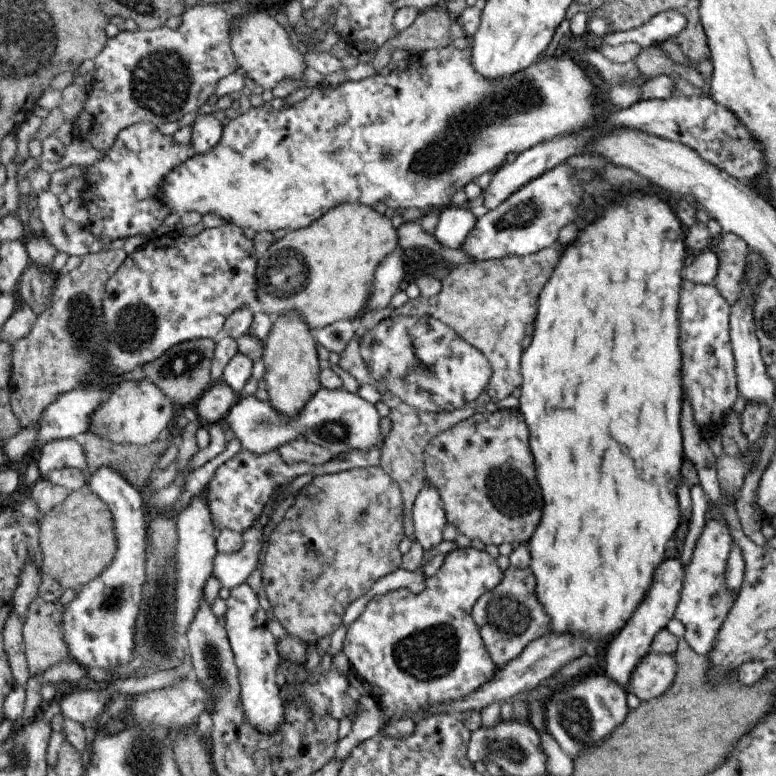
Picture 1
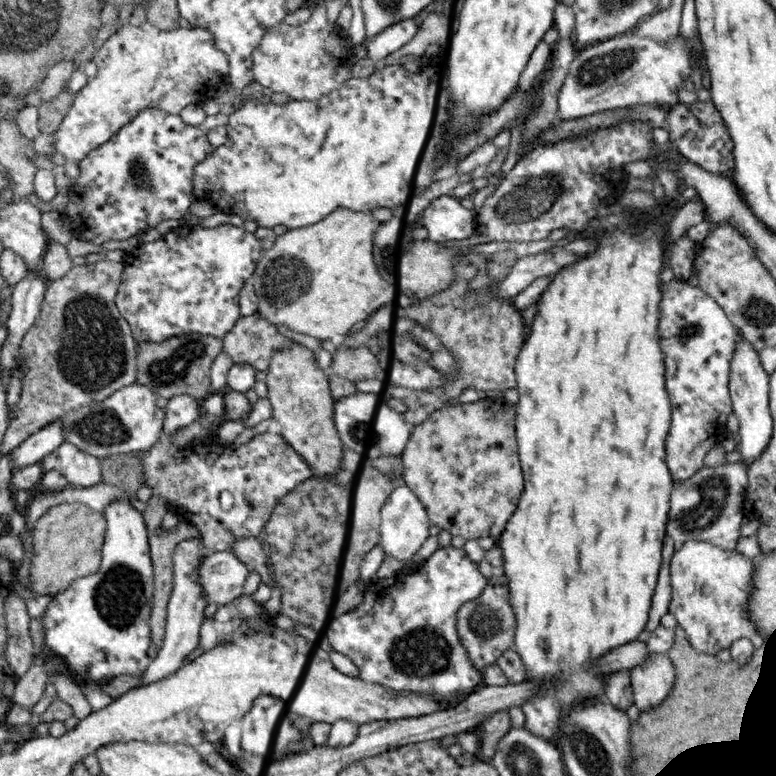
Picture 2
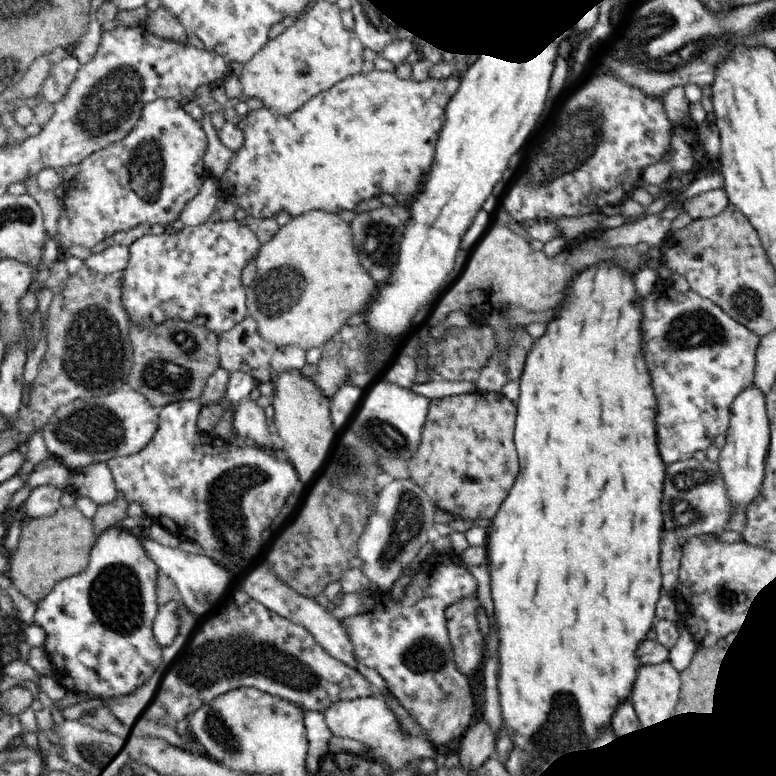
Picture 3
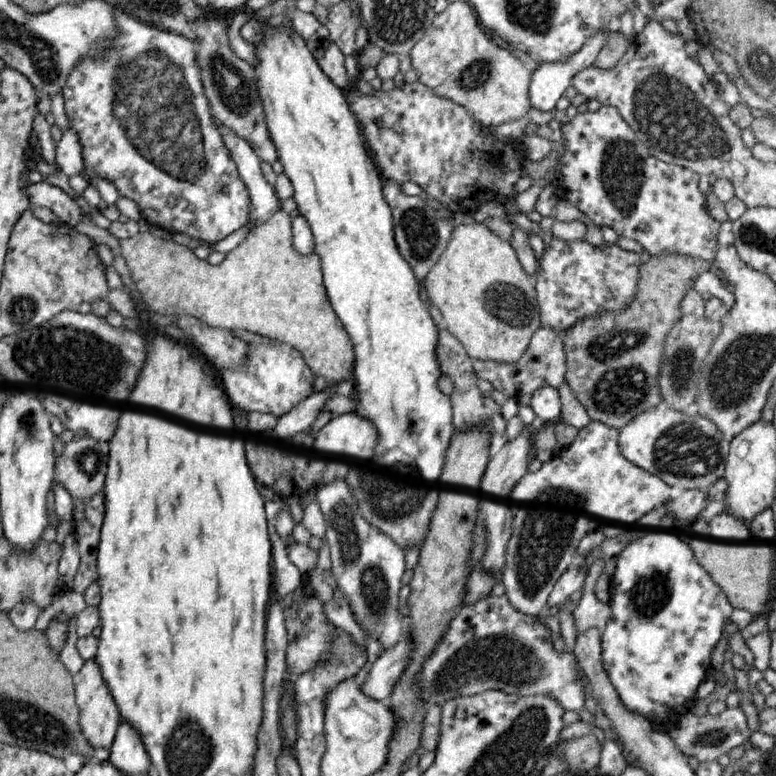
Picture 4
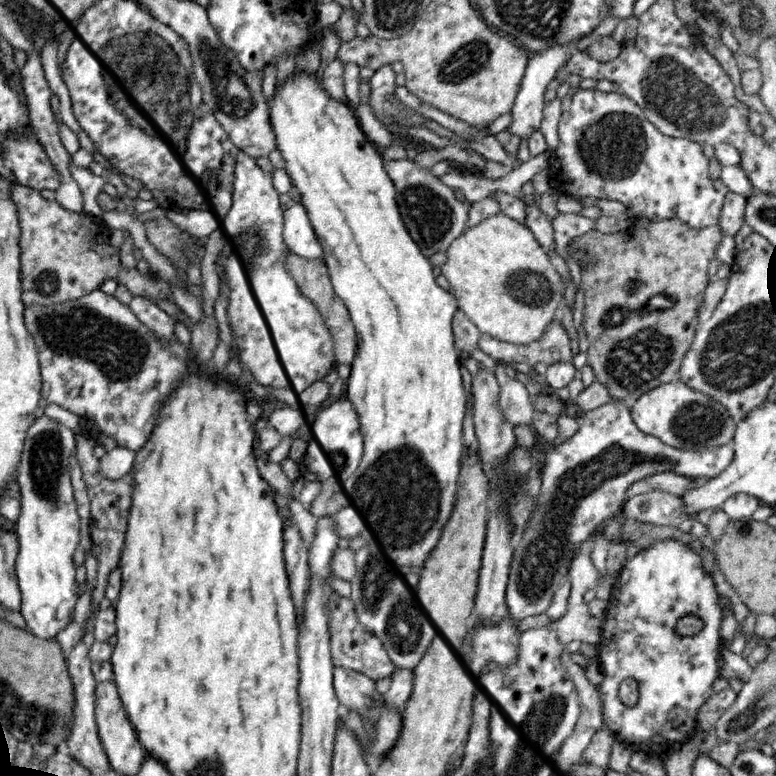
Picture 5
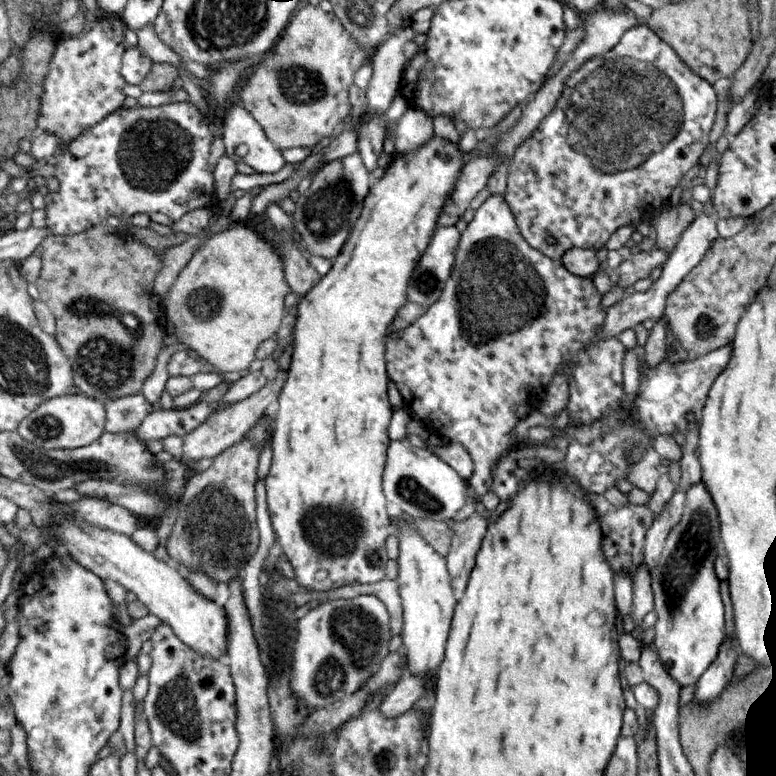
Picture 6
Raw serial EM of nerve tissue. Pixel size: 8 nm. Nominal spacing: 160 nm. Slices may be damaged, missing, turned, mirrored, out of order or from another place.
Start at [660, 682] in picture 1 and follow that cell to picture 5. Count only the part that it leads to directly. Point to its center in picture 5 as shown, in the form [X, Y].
[123, 751]

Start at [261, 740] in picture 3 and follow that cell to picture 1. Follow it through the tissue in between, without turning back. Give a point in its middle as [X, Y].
[255, 653]

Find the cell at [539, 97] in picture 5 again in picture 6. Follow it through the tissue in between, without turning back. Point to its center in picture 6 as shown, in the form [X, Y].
[241, 136]

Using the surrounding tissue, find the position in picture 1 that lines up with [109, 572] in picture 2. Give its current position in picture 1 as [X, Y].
[102, 570]

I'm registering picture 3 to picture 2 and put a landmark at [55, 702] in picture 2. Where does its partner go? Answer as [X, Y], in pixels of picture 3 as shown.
[51, 703]

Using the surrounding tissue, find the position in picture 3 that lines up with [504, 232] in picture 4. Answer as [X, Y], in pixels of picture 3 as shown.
[273, 221]

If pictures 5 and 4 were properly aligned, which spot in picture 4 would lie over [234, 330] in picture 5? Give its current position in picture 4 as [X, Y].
[213, 353]

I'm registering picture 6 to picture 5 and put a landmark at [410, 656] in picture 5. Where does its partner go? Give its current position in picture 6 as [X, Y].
[333, 689]

